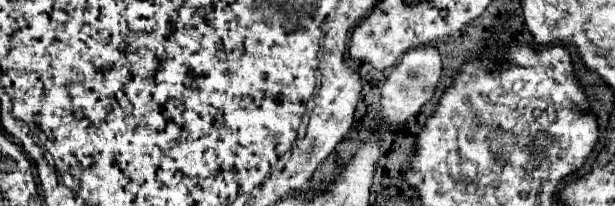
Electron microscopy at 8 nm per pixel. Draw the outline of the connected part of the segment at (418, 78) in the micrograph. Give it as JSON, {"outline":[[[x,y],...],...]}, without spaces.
{"outline":[[[434,46],[414,48],[408,54],[404,54],[402,62],[394,68],[394,72],[388,76],[382,88],[382,124],[388,124],[388,128],[398,128],[400,124],[416,116],[418,110],[434,96],[440,74],[442,60]]]}

